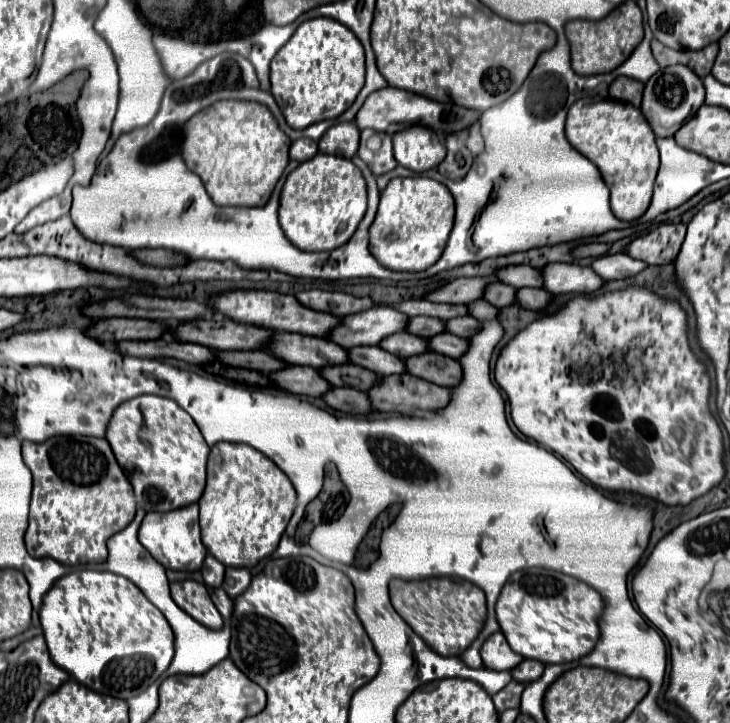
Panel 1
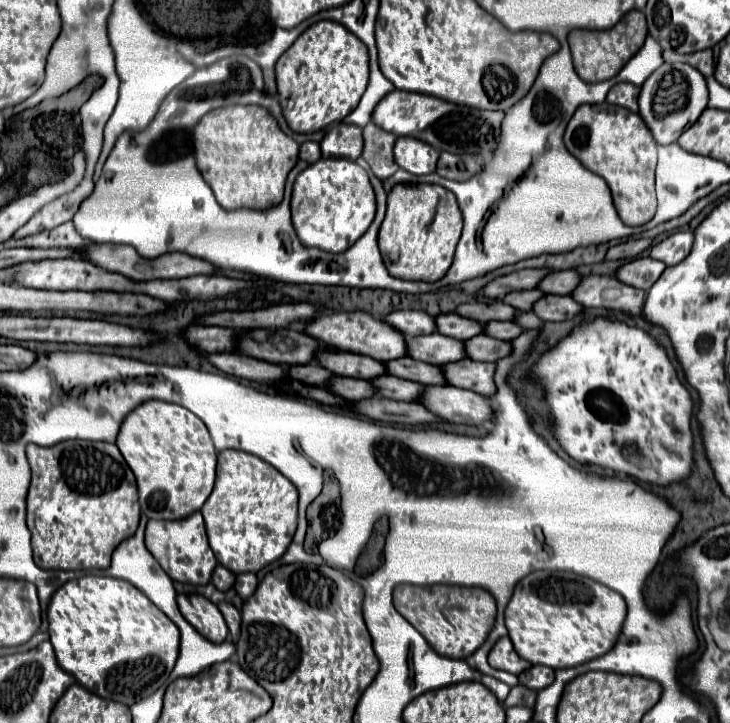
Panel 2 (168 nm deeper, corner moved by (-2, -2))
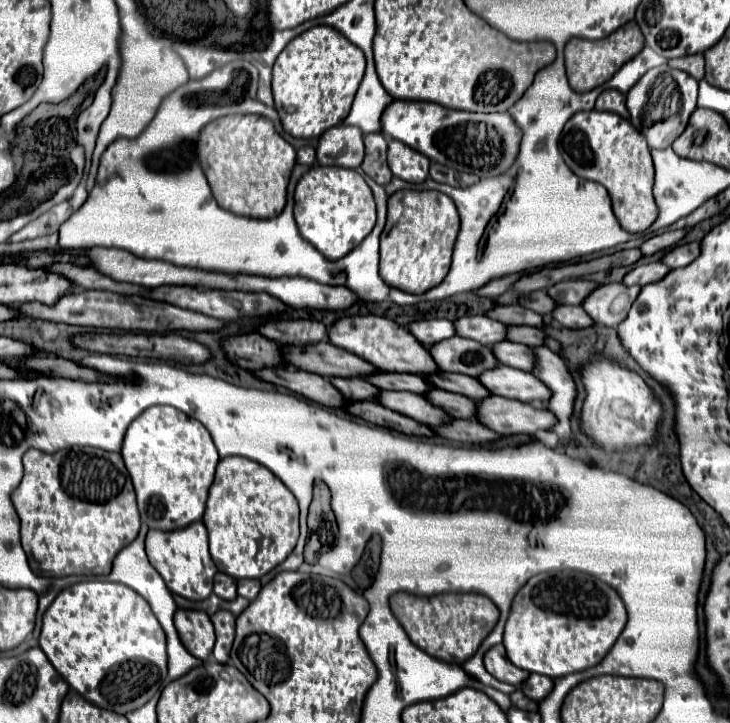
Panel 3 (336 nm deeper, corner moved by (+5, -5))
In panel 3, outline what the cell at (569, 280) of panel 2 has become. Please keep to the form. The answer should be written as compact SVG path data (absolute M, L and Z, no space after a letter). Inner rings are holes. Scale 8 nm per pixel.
M569 279L561 281L559 285L553 285L547 289L549 297L559 305L581 305L581 301L589 295L591 289L595 289L597 283L585 281L585 279Z

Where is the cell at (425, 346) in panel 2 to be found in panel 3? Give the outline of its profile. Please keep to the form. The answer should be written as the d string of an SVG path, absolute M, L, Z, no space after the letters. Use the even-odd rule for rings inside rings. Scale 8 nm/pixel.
M451 337L431 345L429 349L433 361L439 371L447 373L463 373L477 377L479 373L497 367L497 359L491 353L491 347L485 347L477 341L469 341L463 337Z

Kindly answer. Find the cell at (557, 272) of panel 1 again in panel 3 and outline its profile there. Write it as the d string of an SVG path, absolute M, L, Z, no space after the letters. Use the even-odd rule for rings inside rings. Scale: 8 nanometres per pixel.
M623 283L599 285L589 293L589 297L583 301L581 307L595 323L605 327L617 327L627 317L639 291L641 291L639 285L633 287L627 287Z

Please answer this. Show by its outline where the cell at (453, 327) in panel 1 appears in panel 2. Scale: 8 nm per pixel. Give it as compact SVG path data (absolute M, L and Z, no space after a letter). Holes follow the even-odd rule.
M496 320L496 322L488 322L488 324L486 324L486 334L488 334L488 336L494 336L494 338L498 338L498 340L514 340L514 338L518 338L524 330L526 330L526 328L522 328L522 326L516 324L516 322L500 322L500 320Z

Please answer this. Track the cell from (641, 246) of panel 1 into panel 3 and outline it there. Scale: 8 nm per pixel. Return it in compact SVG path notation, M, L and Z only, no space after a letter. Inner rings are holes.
M685 243L685 245L675 245L673 249L669 249L661 263L665 263L669 269L677 269L677 267L687 267L695 257L699 255L699 243Z

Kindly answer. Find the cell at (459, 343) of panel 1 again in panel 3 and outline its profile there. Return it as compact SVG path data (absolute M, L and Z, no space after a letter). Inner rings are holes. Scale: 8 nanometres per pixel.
M501 341L493 347L493 355L495 355L497 361L501 361L501 365L517 367L517 369L523 369L523 371L529 371L533 367L533 353L525 345Z

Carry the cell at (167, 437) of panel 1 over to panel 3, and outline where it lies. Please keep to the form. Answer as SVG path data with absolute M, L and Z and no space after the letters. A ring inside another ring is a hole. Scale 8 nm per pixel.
M149 407L125 433L121 455L137 493L141 521L151 529L173 531L199 521L213 483L217 449L203 425L173 407Z

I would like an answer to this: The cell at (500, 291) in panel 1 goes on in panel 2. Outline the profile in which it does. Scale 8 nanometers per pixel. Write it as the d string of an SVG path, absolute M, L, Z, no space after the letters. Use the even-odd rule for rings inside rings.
M534 288L534 290L512 292L512 294L508 294L508 296L504 298L504 302L508 302L508 304L516 306L516 308L518 308L518 310L522 310L522 312L530 312L530 310L532 310L532 306L534 306L542 296L546 296L546 294L544 294L542 290L538 290L538 288Z

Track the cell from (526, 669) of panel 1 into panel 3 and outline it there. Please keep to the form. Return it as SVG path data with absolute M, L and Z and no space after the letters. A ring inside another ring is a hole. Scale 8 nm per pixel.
M533 673L529 675L527 681L523 681L519 685L519 689L533 701L541 701L549 689L553 689L553 679L551 677L545 677L545 675L539 675L539 673Z

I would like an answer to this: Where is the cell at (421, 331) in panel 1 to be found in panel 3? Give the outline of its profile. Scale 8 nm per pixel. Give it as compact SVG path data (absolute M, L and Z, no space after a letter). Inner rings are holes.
M473 315L473 317L461 317L455 323L455 333L465 339L479 341L481 345L495 345L505 339L505 325L499 321L493 321L485 315Z

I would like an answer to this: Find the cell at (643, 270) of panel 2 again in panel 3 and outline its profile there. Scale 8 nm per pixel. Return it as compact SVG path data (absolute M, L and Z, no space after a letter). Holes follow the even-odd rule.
M655 261L655 263L647 263L647 265L639 265L635 267L633 271L629 271L625 277L623 277L623 283L625 285L647 285L647 283L653 283L653 281L659 281L663 279L665 275L669 273L669 267L663 265L661 261Z

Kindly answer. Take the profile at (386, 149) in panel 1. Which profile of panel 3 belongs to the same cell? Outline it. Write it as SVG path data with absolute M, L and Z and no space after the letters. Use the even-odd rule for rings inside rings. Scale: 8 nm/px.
M369 133L363 137L365 141L365 159L361 169L379 185L387 185L393 177L387 165L387 139L383 133Z

